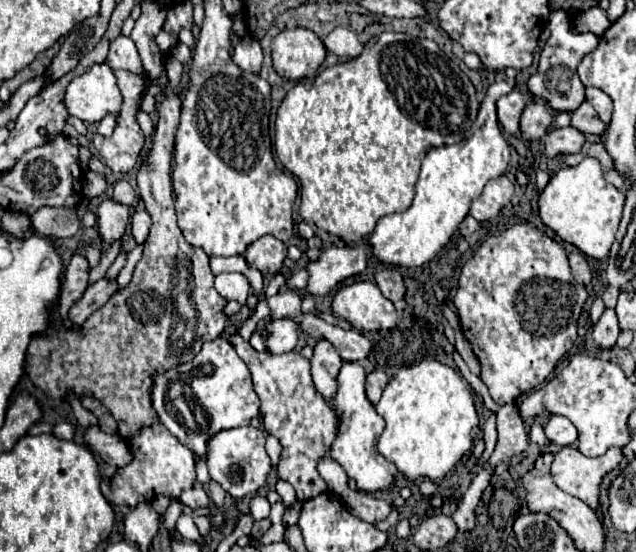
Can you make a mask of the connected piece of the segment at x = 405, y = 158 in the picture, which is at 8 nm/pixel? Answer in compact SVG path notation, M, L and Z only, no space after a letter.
M384 31L378 37L372 37L364 45L364 51L356 59L350 59L346 63L338 63L334 67L324 69L322 73L318 73L318 77L312 81L310 87L304 83L294 85L286 93L282 105L278 107L274 147L276 147L276 155L278 155L280 163L300 181L300 217L308 223L314 223L322 231L338 235L348 245L358 243L360 239L366 239L372 233L372 229L380 217L390 215L390 213L402 213L410 207L410 201L414 199L414 185L418 181L422 157L432 147L460 143L464 139L464 135L470 131L470 127L478 115L478 109L480 109L480 103L476 99L476 89L474 89L472 81L466 77L466 73L462 73L462 69L434 41L414 39L406 33L394 33L394 31Z

